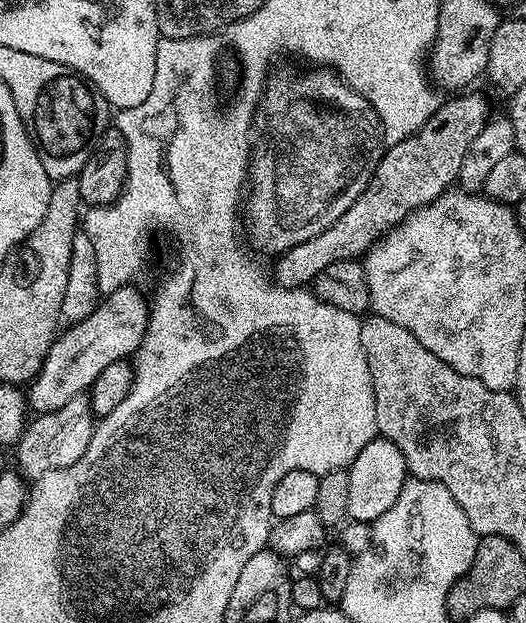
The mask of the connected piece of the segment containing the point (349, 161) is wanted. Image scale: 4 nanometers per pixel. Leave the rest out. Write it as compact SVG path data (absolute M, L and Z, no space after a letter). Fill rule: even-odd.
M313 65L308 69L270 74L253 113L255 138L249 156L243 223L249 226L249 235L261 251L286 251L335 225L355 205L355 197L367 189L383 154L381 122L361 92L346 87L340 75L330 68Z

